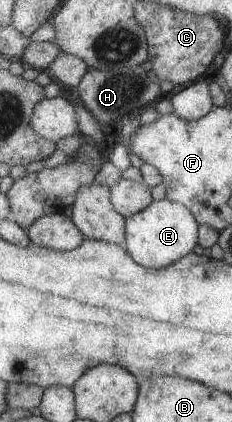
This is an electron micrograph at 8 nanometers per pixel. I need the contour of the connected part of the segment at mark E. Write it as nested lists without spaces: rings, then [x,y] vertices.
[[[165,199],[153,200],[143,210],[124,218],[124,249],[143,268],[163,268],[189,254],[197,244],[198,224],[181,203]]]

